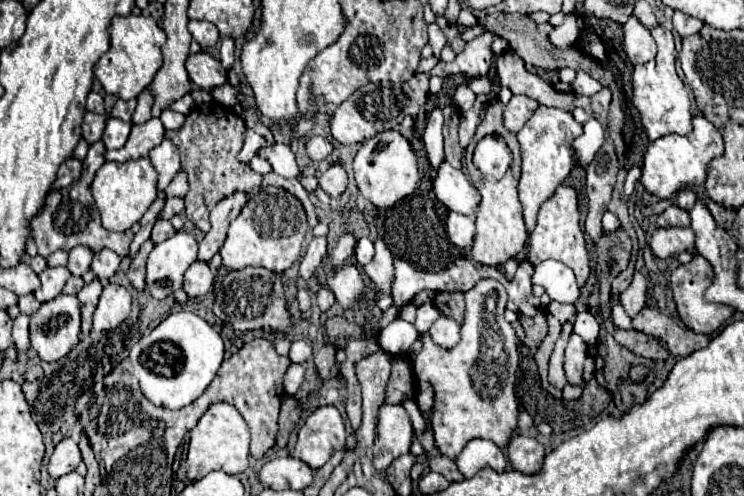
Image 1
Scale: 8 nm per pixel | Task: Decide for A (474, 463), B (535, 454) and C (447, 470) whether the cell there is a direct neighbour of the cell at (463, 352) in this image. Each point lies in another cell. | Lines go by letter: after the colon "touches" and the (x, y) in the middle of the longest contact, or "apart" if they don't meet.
A: touches (480, 438)
B: touches (510, 439)
C: touches (444, 455)

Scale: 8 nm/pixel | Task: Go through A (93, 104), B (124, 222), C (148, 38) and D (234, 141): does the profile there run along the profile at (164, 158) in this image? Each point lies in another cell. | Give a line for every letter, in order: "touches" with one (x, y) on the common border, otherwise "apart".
A: apart
B: touches (156, 172)
C: apart
D: touches (176, 148)

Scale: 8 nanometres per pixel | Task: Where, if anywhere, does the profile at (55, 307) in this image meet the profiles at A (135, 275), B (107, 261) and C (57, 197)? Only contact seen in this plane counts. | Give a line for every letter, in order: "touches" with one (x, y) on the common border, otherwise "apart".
A: apart
B: apart
C: apart

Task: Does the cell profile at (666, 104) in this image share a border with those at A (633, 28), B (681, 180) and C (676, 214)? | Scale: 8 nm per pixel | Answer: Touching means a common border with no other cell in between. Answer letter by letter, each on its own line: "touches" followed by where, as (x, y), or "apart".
A: touches (656, 50)
B: touches (675, 133)
C: apart

